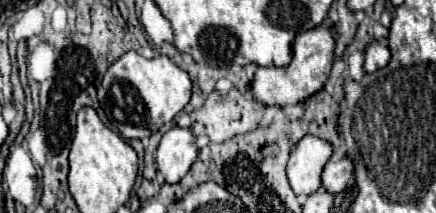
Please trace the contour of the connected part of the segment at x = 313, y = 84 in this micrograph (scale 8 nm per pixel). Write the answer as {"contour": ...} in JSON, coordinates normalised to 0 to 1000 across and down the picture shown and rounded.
{"contour":[[[752,108],[729,117],[711,146],[683,155],[683,174],[674,183],[674,258],[665,305],[661,315],[592,315],[573,390],[573,437],[601,493],[688,484],[743,408],[761,324],[761,277],[766,277],[766,146]]]}

